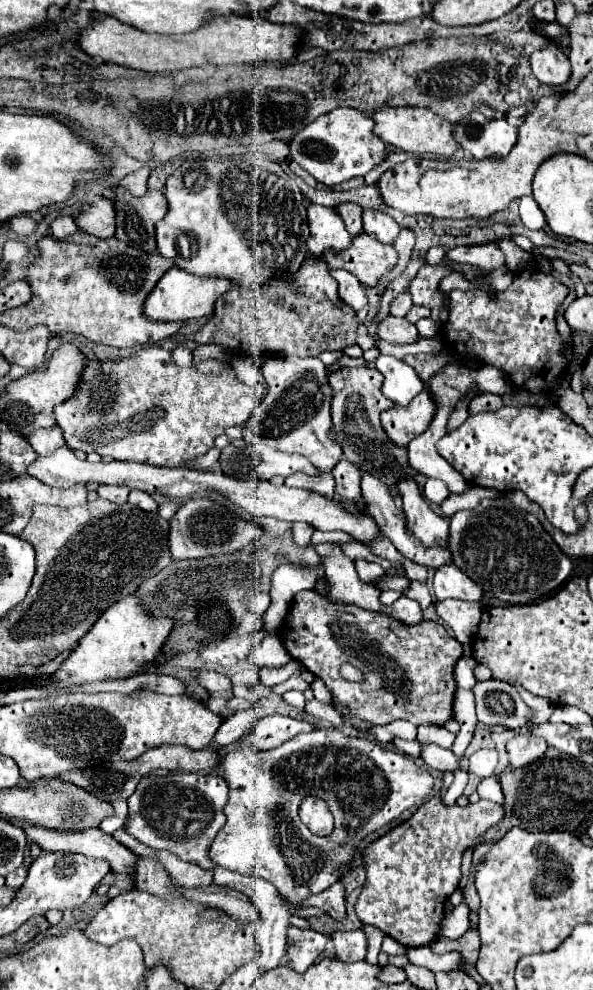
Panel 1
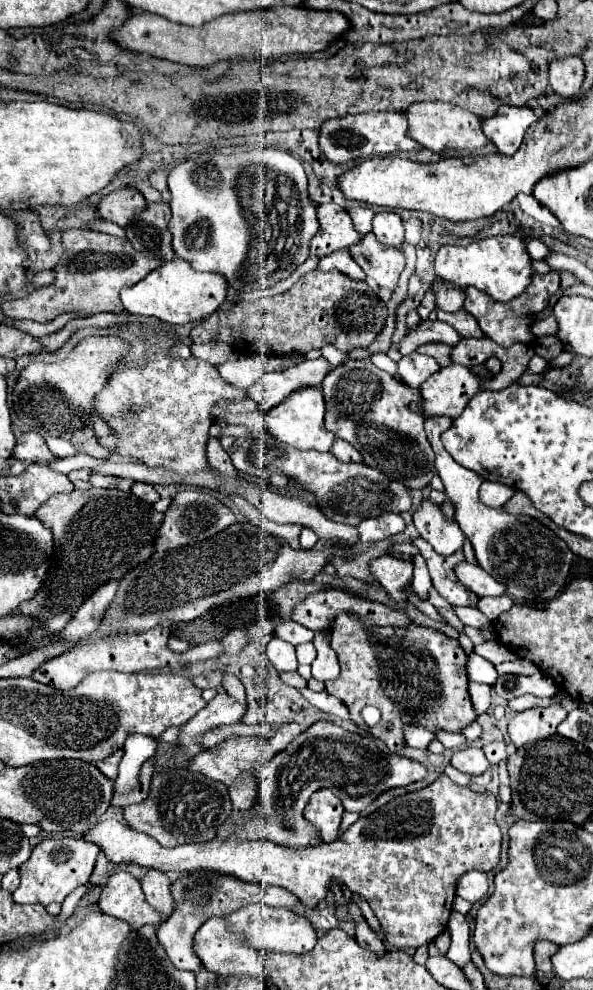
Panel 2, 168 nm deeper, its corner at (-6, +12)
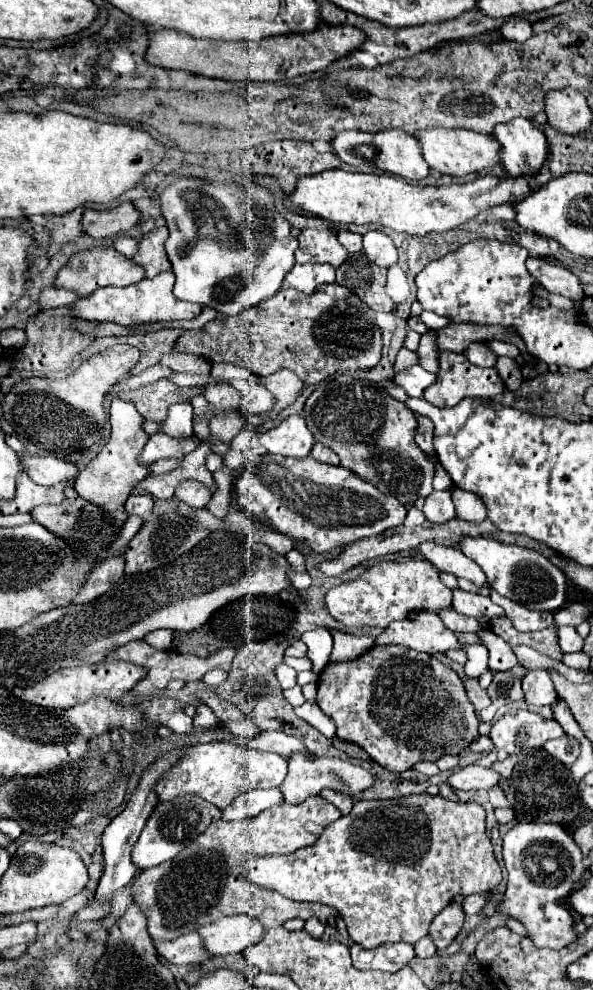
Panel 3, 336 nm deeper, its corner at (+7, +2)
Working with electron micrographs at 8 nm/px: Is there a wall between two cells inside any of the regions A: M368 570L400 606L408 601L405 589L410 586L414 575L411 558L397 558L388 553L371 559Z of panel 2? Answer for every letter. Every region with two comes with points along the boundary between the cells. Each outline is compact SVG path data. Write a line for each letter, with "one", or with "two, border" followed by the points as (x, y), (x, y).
A: one

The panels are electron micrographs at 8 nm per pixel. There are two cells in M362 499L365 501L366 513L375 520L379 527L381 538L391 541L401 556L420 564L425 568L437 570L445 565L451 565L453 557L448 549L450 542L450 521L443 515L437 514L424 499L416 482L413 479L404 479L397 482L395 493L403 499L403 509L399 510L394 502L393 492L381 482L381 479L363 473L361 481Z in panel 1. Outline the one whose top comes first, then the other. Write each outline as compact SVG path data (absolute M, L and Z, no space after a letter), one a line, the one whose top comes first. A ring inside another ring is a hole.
M363 473L361 481L362 499L365 501L366 513L375 520L377 527L379 527L381 538L386 538L391 541L391 544L397 548L401 556L405 556L407 560L411 560L415 564L420 564L425 568L437 570L437 568L445 565L451 565L453 557L449 549L442 549L438 547L426 548L423 546L413 534L407 529L405 514L395 505L393 492L390 488L381 482L381 479L374 478L374 476Z
M413 479L397 482L395 493L403 499L402 512L405 514L407 529L426 548L448 549L450 521L433 511L419 490Z

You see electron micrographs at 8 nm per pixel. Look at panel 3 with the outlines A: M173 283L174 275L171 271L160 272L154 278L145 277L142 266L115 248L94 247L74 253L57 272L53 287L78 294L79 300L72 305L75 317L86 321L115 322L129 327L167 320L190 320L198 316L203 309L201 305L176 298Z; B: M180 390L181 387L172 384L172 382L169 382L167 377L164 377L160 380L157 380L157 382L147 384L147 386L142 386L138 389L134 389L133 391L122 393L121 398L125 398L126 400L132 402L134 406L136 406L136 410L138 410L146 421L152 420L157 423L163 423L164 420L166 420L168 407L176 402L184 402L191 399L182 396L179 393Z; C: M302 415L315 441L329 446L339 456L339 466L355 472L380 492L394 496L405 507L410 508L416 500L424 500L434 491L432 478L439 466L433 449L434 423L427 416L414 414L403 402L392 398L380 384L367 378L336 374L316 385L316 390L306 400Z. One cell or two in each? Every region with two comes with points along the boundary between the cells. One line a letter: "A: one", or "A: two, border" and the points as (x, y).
A: two, border (144, 278), (129, 285), (103, 285), (79, 299)
B: one
C: two, border (415, 414), (416, 430), (414, 432), (414, 440), (436, 467)

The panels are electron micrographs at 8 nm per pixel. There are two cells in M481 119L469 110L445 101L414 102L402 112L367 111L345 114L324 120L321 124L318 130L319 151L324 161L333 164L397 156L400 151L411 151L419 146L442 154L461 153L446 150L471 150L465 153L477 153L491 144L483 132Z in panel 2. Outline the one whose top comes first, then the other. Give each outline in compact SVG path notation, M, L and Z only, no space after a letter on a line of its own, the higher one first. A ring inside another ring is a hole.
M445 101L414 102L402 113L408 123L407 136L435 153L461 153L446 150L471 150L465 153L477 153L491 144L483 132L482 118L456 104Z
M367 111L324 120L318 130L320 155L324 161L333 164L397 156L400 151L411 151L420 146L407 136L407 128L408 123L402 112Z

